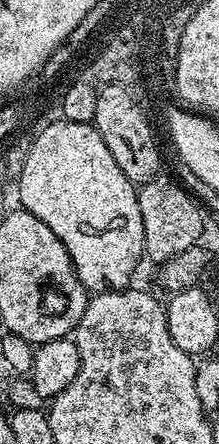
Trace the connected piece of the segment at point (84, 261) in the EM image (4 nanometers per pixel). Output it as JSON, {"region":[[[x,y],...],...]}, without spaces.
{"region":[[[65,120],[50,121],[54,122],[48,123],[35,136],[34,143],[29,143],[30,162],[24,164],[23,172],[18,182],[16,198],[22,201],[19,202],[21,209],[27,210],[29,214],[36,216],[36,220],[48,224],[48,228],[52,228],[52,232],[56,232],[60,244],[64,244],[64,248],[68,252],[69,262],[73,264],[76,276],[82,281],[87,291],[125,290],[131,285],[130,277],[133,276],[134,269],[138,266],[138,261],[143,261],[146,248],[144,244],[144,220],[140,216],[140,204],[138,203],[138,192],[135,183],[130,182],[128,176],[124,176],[124,172],[120,172],[120,164],[116,164],[116,160],[112,160],[112,152],[108,152],[108,144],[104,144],[104,140],[100,140],[100,132],[91,123],[67,122]]]}

